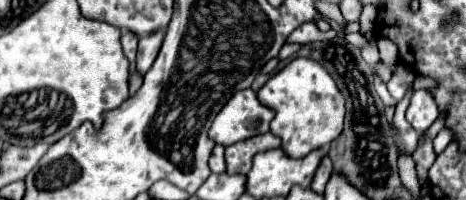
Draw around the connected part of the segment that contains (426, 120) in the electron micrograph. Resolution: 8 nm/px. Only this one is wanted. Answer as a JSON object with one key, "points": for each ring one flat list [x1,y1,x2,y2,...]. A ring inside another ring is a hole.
{"points":[[428,89,414,91,410,107,406,111,408,123,418,131,426,131,440,115,440,109,436,107,436,99,432,99,432,93]]}

